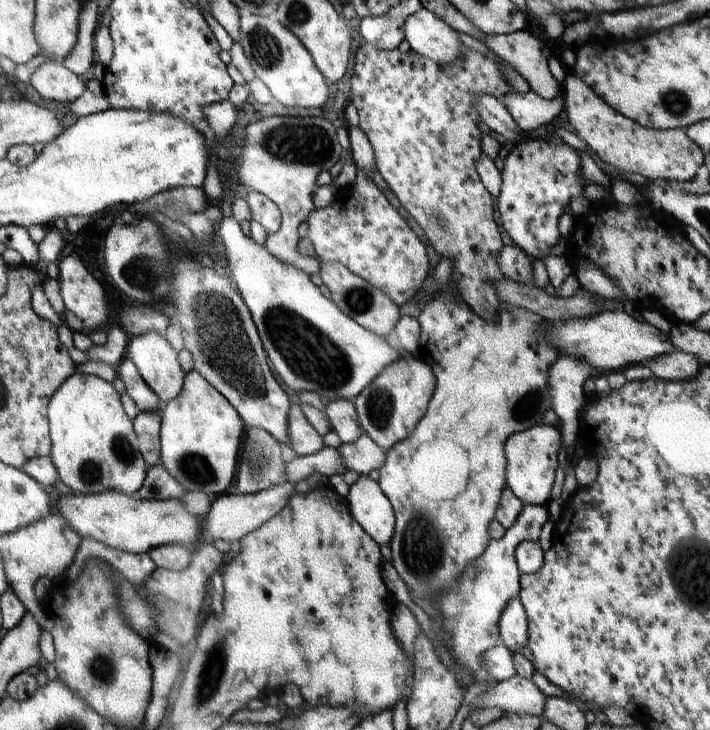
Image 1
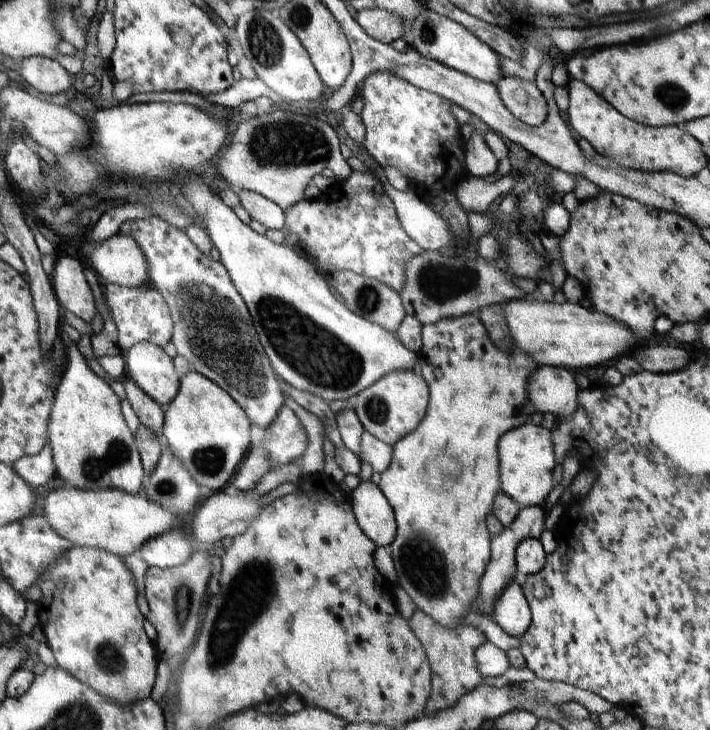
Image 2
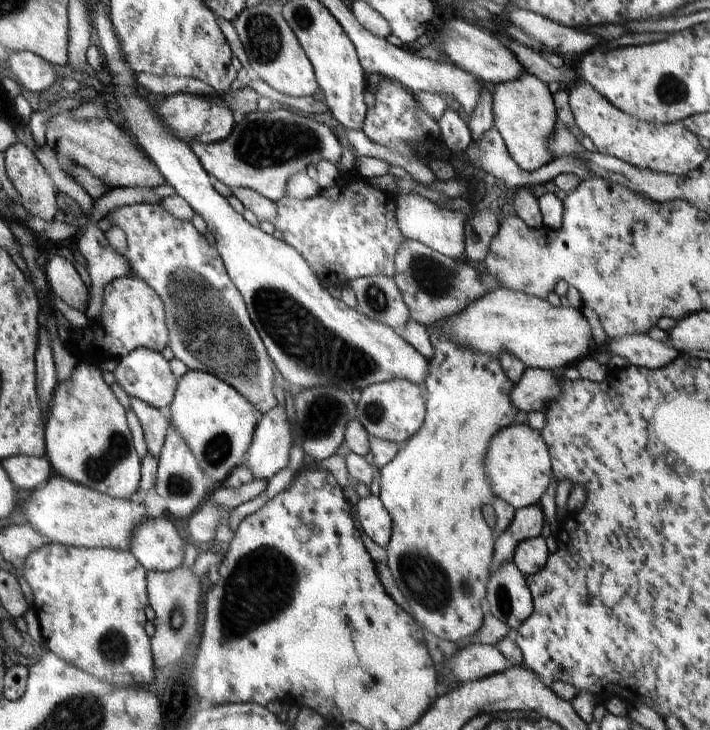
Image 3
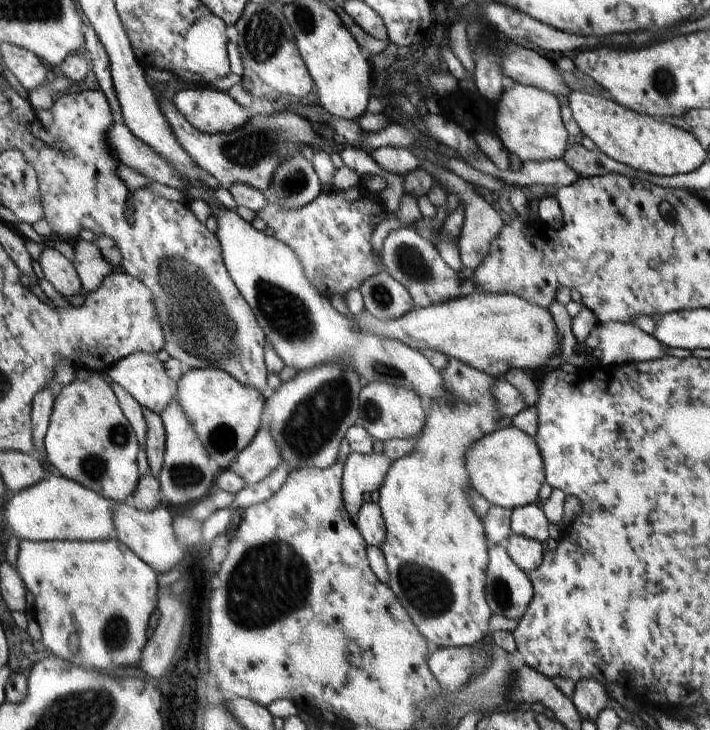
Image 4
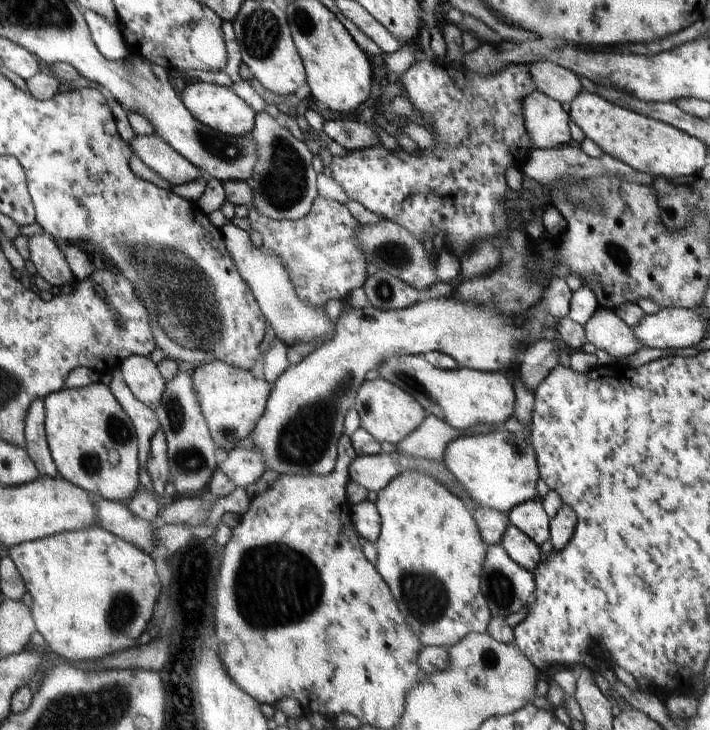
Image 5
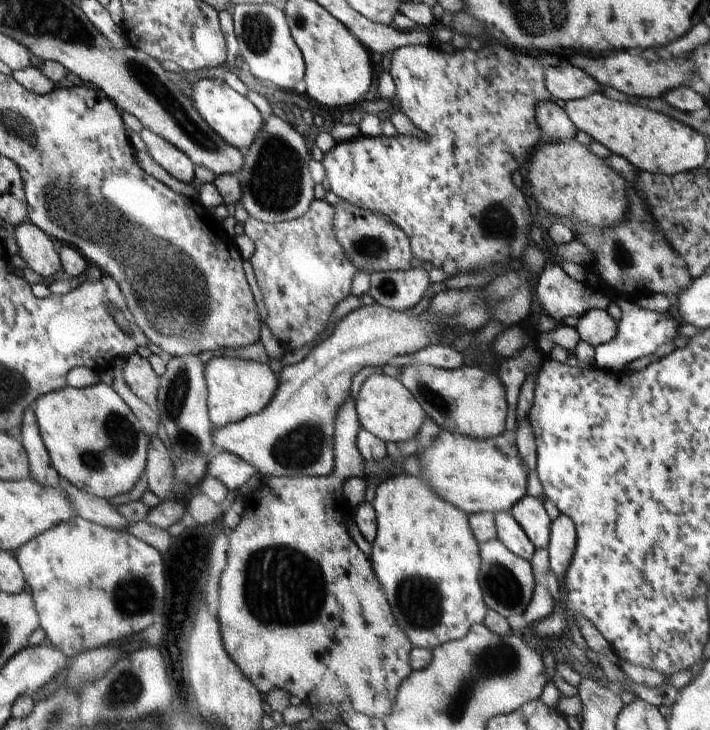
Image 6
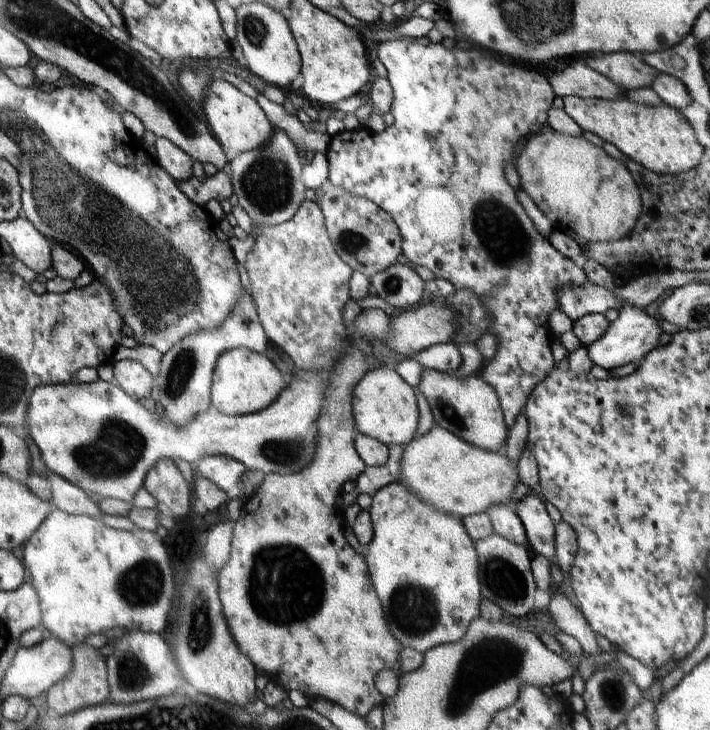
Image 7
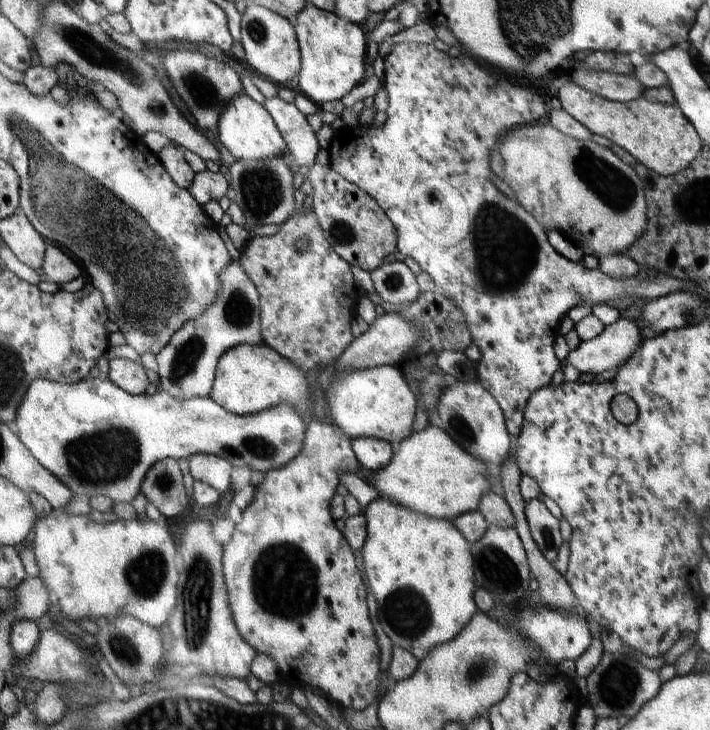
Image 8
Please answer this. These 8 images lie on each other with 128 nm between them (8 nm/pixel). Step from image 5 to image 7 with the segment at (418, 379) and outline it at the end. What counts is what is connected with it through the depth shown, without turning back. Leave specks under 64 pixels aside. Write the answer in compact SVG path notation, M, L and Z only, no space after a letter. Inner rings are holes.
M426 369L417 388L425 394L435 424L476 448L488 452L504 451L509 429L505 424L500 400L494 388L486 384L480 375L456 378L449 373Z

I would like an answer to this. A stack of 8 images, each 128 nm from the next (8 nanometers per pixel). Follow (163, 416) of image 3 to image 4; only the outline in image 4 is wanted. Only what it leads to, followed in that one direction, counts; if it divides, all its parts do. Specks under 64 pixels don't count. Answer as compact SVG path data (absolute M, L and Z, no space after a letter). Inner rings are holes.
M142 407L142 414L147 424L145 449L149 471L158 478L165 451L165 428L159 414L146 407Z

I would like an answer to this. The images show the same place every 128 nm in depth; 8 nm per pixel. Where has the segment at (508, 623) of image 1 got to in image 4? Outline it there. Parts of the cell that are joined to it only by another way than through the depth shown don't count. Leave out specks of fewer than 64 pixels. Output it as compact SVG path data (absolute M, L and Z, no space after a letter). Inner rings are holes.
M503 544L488 550L485 595L492 613L519 621L533 599L526 573L510 558Z

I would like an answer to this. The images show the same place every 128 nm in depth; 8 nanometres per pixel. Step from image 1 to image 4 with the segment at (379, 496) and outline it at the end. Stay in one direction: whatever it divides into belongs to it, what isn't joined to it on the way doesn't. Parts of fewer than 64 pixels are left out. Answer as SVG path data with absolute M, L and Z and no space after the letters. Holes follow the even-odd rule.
M363 502L355 522L367 545L380 546L386 538L386 525L379 503Z

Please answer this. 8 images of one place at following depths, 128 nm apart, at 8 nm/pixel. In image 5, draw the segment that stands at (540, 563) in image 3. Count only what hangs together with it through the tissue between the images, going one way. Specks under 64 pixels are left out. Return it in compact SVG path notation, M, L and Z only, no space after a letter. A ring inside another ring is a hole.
M509 524L504 531L501 547L516 564L534 574L536 566L542 560L539 546L514 525Z

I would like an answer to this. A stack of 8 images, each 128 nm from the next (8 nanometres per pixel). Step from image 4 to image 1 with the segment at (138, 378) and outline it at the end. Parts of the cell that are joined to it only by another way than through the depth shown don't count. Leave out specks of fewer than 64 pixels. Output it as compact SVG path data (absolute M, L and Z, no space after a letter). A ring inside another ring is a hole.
M148 331L134 336L127 344L126 357L132 359L144 382L160 400L168 402L174 400L181 393L186 373L182 370L177 352L168 343L166 336L161 335L158 331Z

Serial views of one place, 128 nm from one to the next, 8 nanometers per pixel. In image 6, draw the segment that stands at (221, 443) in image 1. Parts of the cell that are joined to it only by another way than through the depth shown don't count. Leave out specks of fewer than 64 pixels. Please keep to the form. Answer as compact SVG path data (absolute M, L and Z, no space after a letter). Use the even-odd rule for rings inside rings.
M229 354L212 358L204 368L204 376L208 386L208 417L213 428L222 428L259 414L268 407L280 384L279 376L268 363L241 360Z

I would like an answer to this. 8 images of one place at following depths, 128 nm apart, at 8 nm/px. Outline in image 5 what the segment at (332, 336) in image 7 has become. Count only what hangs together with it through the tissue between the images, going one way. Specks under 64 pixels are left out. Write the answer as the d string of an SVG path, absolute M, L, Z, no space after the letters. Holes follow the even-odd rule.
M318 195L310 212L295 221L268 218L254 205L248 207L248 212L252 228L262 234L262 247L275 252L283 260L295 291L306 304L324 310L328 300L345 300L355 288L363 287L368 272L367 260L357 239L361 224L344 203Z

